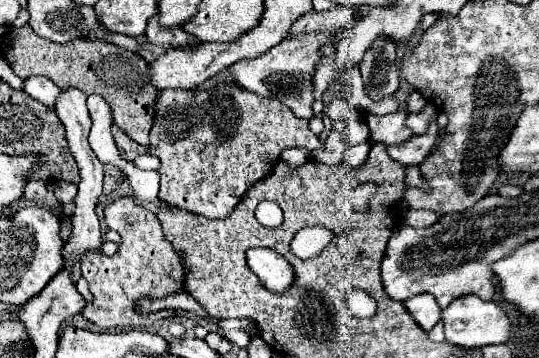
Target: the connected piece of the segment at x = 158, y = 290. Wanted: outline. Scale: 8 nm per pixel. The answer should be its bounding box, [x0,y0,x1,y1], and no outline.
[81,198,185,328]

